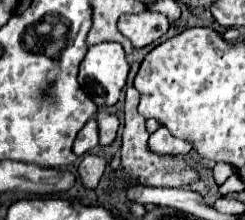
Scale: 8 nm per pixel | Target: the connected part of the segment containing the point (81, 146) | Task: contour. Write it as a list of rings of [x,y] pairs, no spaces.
[[[90,118],[86,122],[86,126],[80,130],[80,134],[76,136],[74,154],[76,156],[82,156],[88,150],[92,150],[94,146],[98,146],[98,122],[96,122],[96,118]]]

